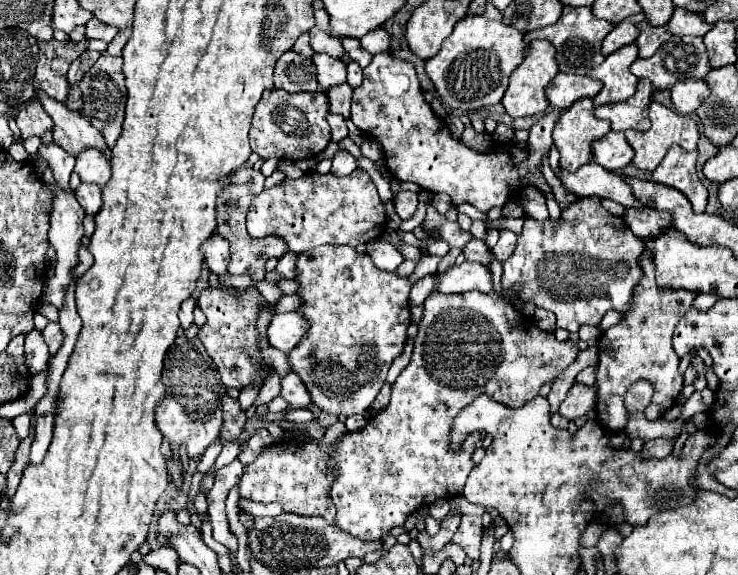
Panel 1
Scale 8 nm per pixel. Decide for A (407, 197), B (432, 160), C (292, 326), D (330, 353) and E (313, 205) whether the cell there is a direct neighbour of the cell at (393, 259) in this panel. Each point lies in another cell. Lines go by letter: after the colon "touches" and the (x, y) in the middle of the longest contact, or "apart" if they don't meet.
A: apart
B: apart
C: apart
D: touches (376, 265)
E: touches (374, 239)

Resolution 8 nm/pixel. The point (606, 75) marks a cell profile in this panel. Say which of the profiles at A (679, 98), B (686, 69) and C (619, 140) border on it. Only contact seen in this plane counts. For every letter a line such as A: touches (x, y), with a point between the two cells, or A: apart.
A: apart
B: touches (630, 70)
C: apart

